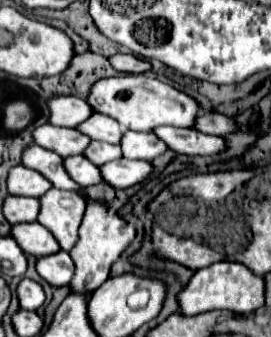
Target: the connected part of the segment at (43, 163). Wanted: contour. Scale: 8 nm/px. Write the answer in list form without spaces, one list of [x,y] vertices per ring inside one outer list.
[[[36,144],[26,146],[26,150],[22,154],[22,166],[40,172],[44,178],[48,178],[52,182],[54,188],[72,190],[72,192],[80,190],[80,186],[76,182],[72,182],[72,178],[64,170],[62,158],[56,152],[44,150],[44,148],[36,146]]]

